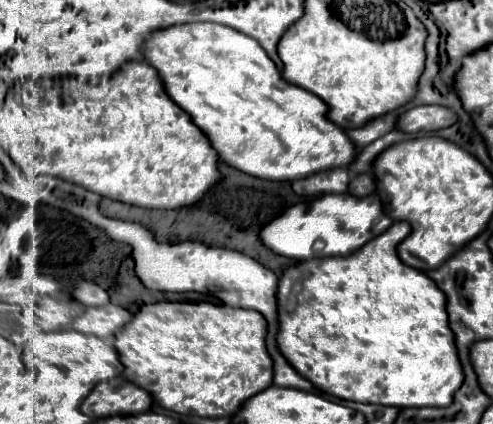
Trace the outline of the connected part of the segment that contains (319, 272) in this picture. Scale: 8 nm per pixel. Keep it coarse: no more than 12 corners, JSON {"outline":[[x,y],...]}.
{"outline":[[397,257],[279,275],[277,347],[319,391],[447,407],[445,293]]}

